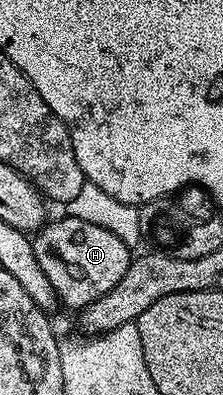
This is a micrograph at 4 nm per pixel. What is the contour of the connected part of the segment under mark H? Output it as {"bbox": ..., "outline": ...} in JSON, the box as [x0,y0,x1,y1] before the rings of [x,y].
{"bbox":[33,215,132,310],"outline":[[[67,215],[61,219],[51,219],[43,224],[33,237],[36,262],[40,262],[40,270],[44,270],[48,282],[52,282],[59,301],[73,310],[81,310],[96,302],[100,294],[108,294],[108,290],[124,278],[124,270],[128,270],[132,259],[132,249],[120,242],[116,234],[101,226],[92,226],[92,222],[80,222],[80,218]]]}

